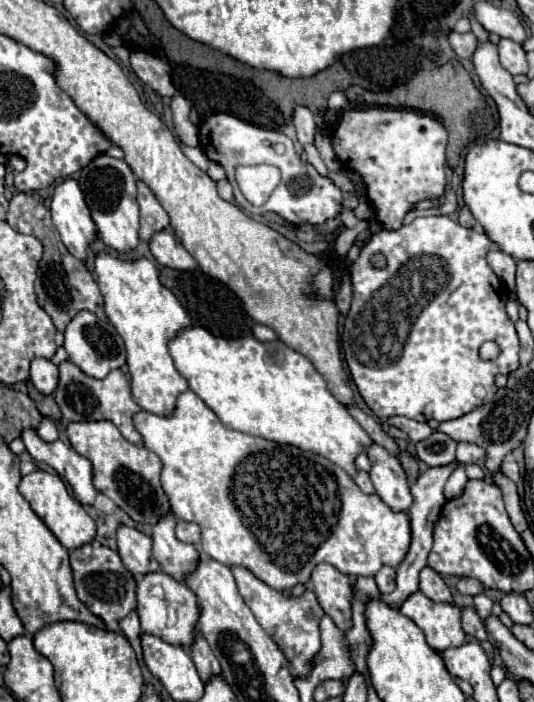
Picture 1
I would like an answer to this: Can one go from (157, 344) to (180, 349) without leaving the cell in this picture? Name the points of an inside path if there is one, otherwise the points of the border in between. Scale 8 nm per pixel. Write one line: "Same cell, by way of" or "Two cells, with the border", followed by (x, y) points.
Two cells, with the border (189, 389), (187, 380), (175, 368), (173, 357), (168, 349), (168, 343), (171, 338), (177, 335), (181, 328), (190, 326), (192, 323)

